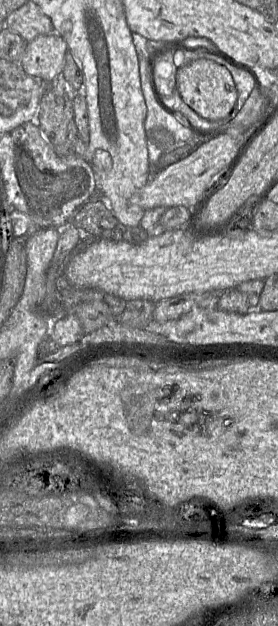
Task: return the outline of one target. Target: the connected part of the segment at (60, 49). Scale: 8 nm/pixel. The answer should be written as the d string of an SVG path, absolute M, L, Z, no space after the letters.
M57 33L40 35L27 42L20 67L29 76L52 82L64 68L68 46Z

